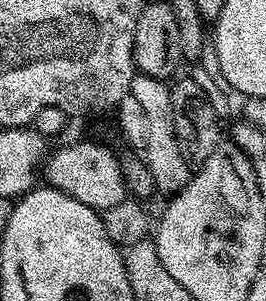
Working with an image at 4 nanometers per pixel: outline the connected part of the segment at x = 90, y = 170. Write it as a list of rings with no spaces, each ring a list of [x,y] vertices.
[[[72,143],[49,154],[42,164],[42,179],[45,184],[70,197],[90,205],[90,209],[103,213],[118,205],[126,197],[125,164],[108,147],[100,143]]]

